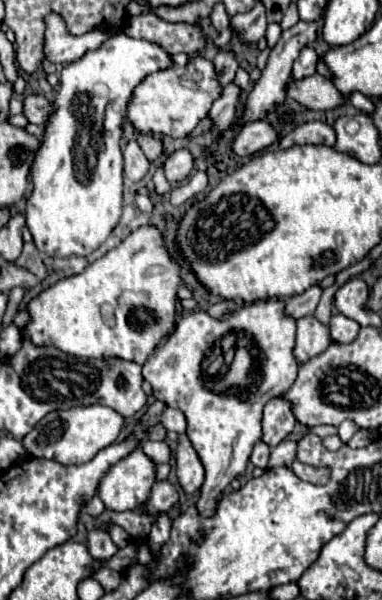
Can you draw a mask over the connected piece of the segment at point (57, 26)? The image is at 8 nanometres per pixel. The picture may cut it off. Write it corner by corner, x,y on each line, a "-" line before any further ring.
47,16
47,32
45,32
45,56
51,62
67,64
79,60
85,52
99,48
109,36
109,30
93,30
83,36
71,36
65,30
65,22
61,16

